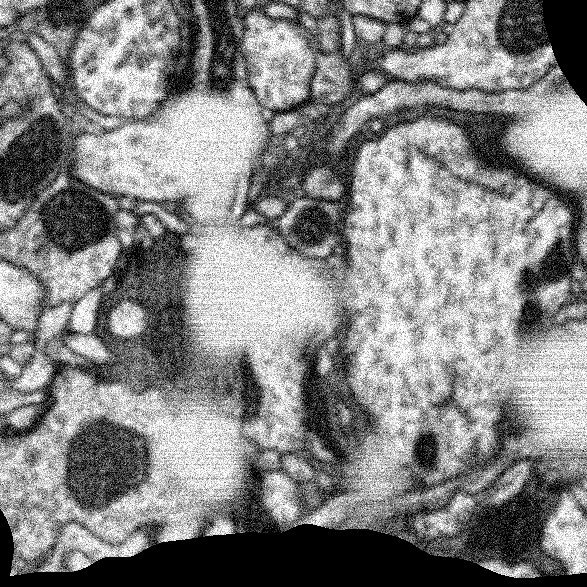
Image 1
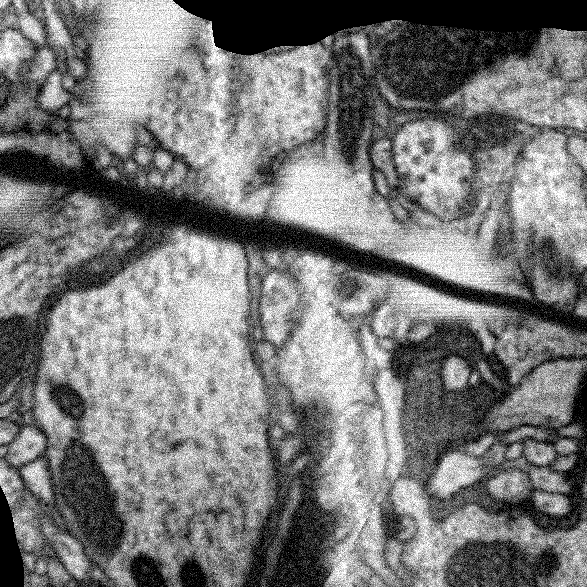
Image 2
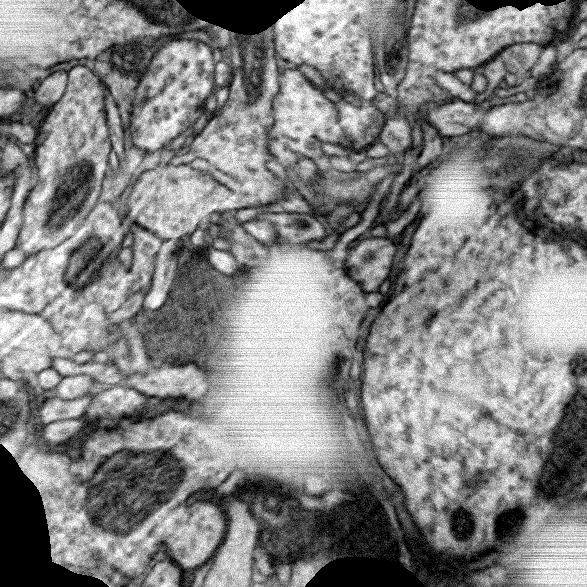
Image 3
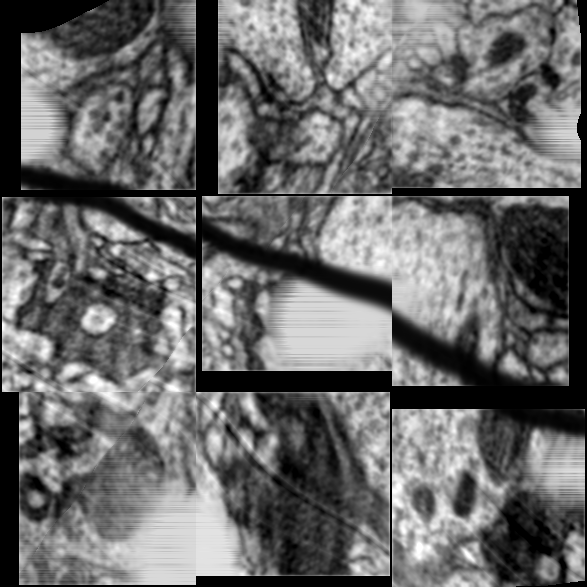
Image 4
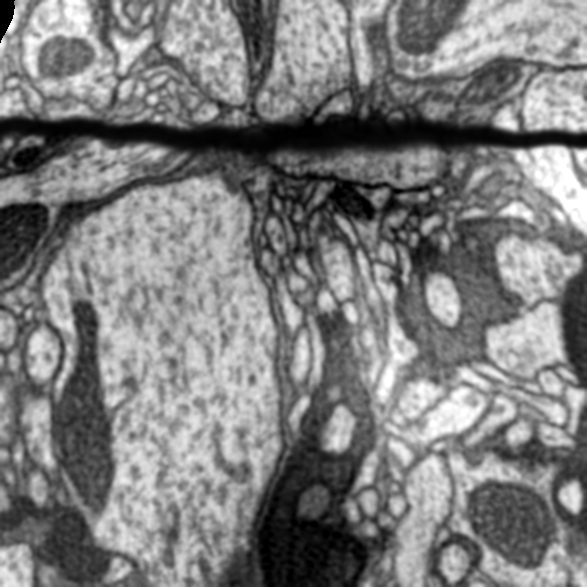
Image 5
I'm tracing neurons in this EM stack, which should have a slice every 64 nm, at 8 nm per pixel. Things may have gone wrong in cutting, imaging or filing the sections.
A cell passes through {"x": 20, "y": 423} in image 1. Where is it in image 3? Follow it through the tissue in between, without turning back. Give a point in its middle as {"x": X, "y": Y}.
{"x": 58, "y": 433}

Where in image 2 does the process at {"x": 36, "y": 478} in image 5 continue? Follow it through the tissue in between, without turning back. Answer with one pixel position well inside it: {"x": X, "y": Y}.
{"x": 56, "y": 573}

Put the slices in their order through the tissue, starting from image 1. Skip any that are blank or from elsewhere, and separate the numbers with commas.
1, 3, 2, 4, 5

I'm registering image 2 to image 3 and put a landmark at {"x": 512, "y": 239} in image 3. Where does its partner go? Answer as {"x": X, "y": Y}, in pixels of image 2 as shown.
{"x": 143, "y": 271}

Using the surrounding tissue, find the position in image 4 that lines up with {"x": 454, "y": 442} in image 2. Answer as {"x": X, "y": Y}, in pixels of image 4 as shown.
{"x": 79, "y": 359}

